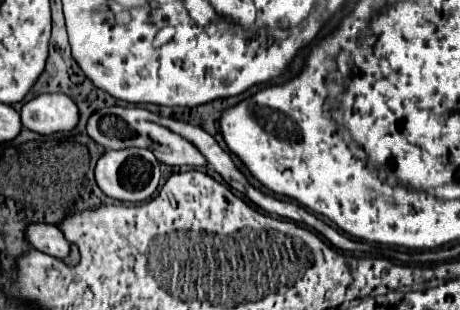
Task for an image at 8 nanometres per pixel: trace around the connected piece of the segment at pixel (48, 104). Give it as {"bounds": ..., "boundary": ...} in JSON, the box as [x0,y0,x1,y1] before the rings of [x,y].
{"bounds":[20,93,78,135],"boundary":[[[62,93],[38,95],[20,109],[22,125],[40,135],[70,131],[78,123],[76,103]]]}

